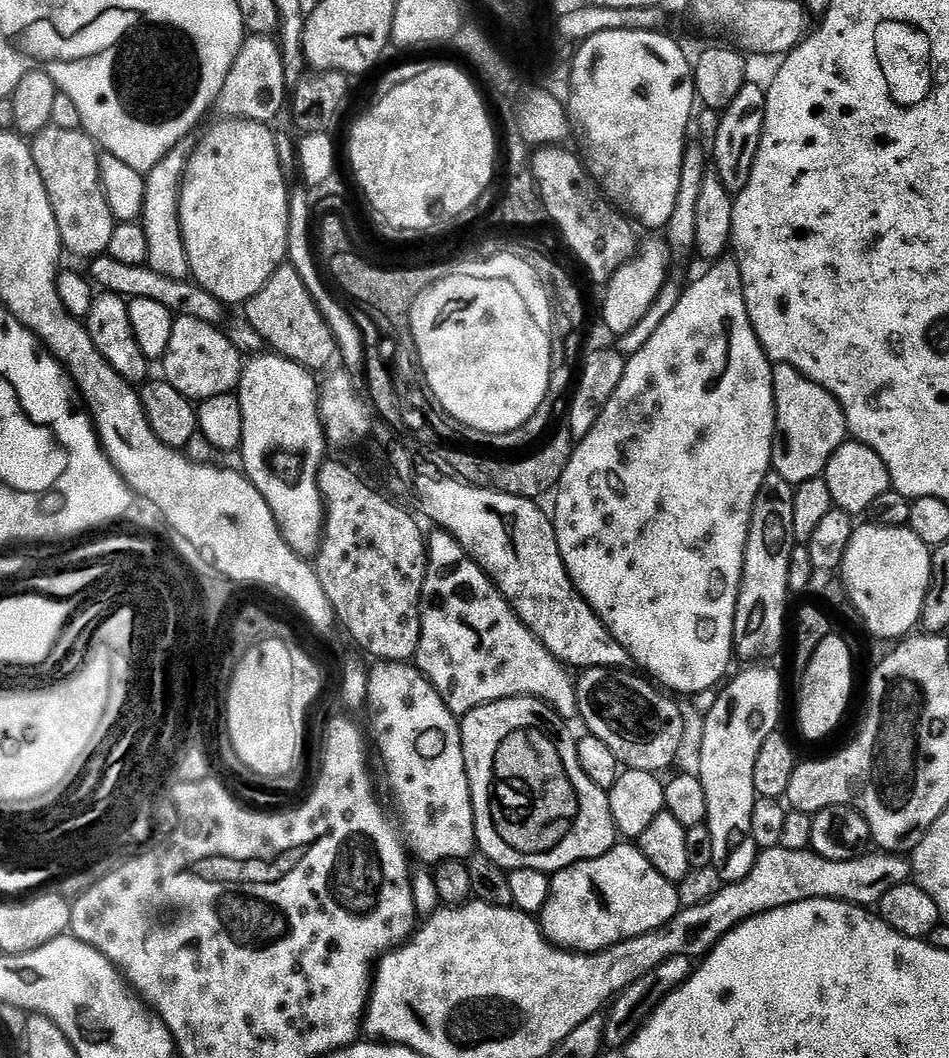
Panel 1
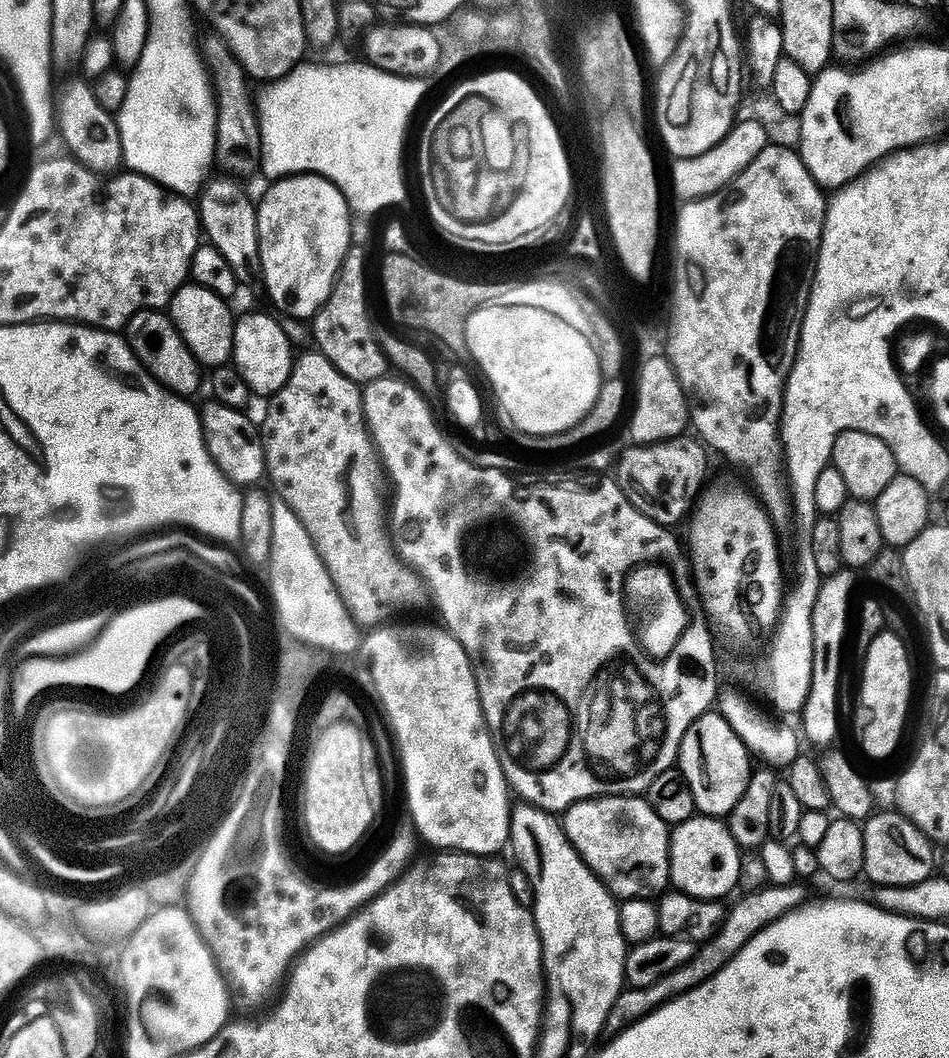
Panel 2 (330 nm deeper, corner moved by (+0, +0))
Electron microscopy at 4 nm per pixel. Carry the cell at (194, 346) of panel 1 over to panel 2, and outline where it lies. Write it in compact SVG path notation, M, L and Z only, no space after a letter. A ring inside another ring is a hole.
M189 282L183 284L174 294L170 315L186 346L205 369L222 368L231 361L237 317L229 307L229 301L214 294L214 290L206 290L201 284Z

